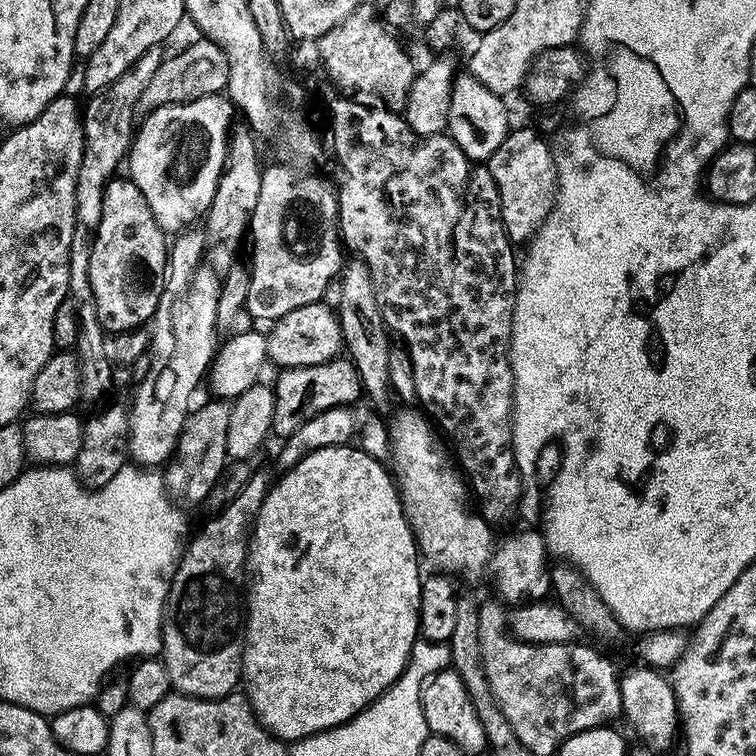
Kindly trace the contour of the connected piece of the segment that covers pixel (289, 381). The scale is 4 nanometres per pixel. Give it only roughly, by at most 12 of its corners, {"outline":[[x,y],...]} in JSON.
{"outline":[[348,358],[280,368],[272,432],[362,396]]}

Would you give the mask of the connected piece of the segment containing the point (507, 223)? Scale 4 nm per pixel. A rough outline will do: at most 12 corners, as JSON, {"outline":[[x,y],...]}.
{"outline":[[513,127],[488,161],[504,230],[527,243],[552,212],[555,155]]}

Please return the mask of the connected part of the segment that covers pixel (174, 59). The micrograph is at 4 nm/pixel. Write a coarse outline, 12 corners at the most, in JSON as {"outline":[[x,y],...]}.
{"outline":[[196,38],[154,70],[137,113],[228,87],[226,54]]}

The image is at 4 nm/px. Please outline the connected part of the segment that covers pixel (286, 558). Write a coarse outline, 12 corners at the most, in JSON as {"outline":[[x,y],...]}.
{"outline":[[316,449],[250,532],[242,684],[295,742],[403,674],[395,479]]}

